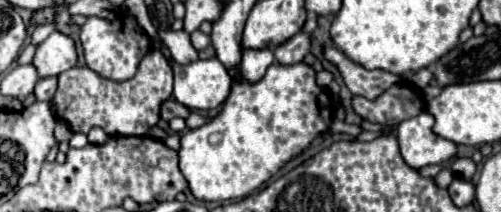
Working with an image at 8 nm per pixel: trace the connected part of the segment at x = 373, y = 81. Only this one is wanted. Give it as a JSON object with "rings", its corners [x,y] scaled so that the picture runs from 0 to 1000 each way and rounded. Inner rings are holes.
{"rings":[[[663,198],[647,217],[647,274],[675,321],[675,340],[683,349],[695,425],[703,443],[715,443],[715,453],[727,453],[727,462],[750,462],[770,415],[778,415],[782,396],[802,377],[798,358],[790,358],[782,340],[731,330],[727,311],[719,311],[719,302],[703,292],[699,274],[691,274]]]}

